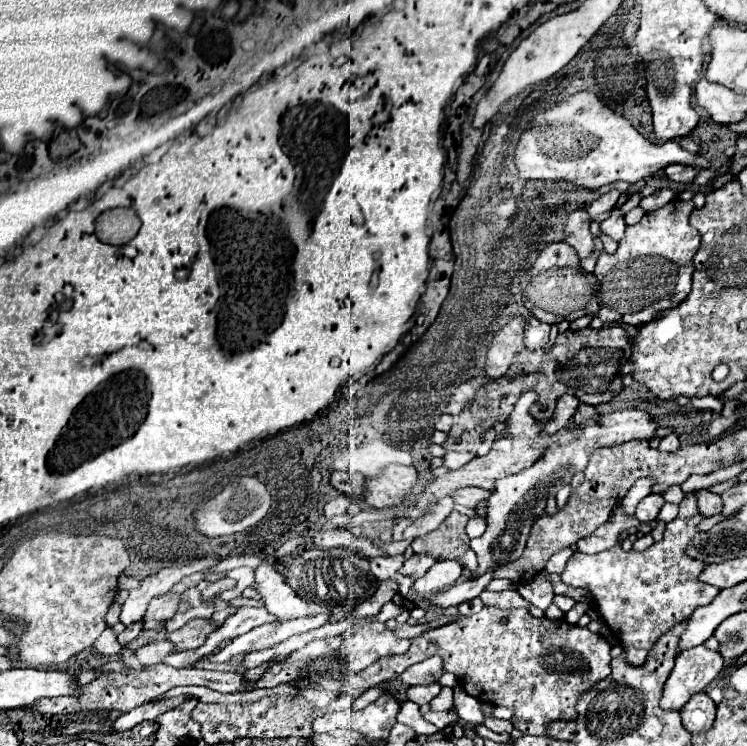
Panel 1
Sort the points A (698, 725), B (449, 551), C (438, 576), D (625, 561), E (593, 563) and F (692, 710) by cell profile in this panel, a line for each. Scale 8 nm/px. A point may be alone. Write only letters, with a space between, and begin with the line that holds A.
A F
B
C
D E

